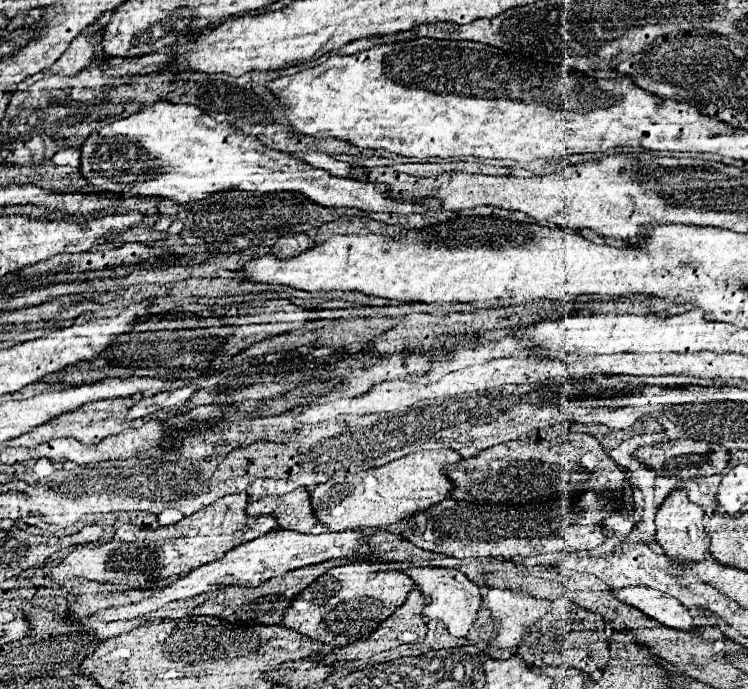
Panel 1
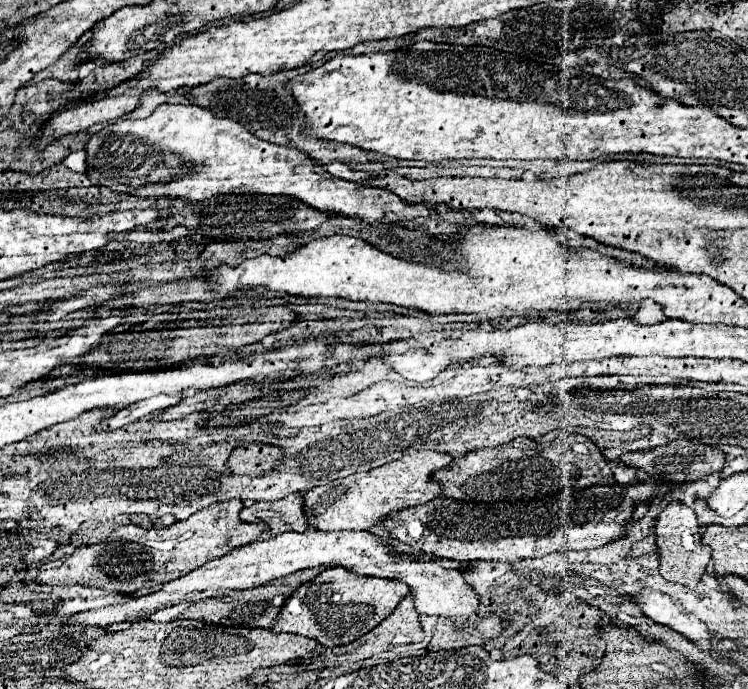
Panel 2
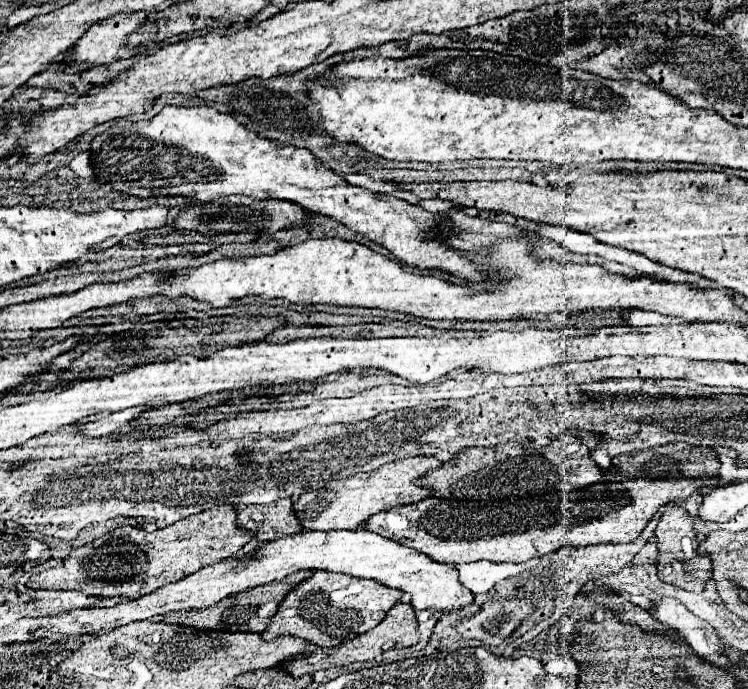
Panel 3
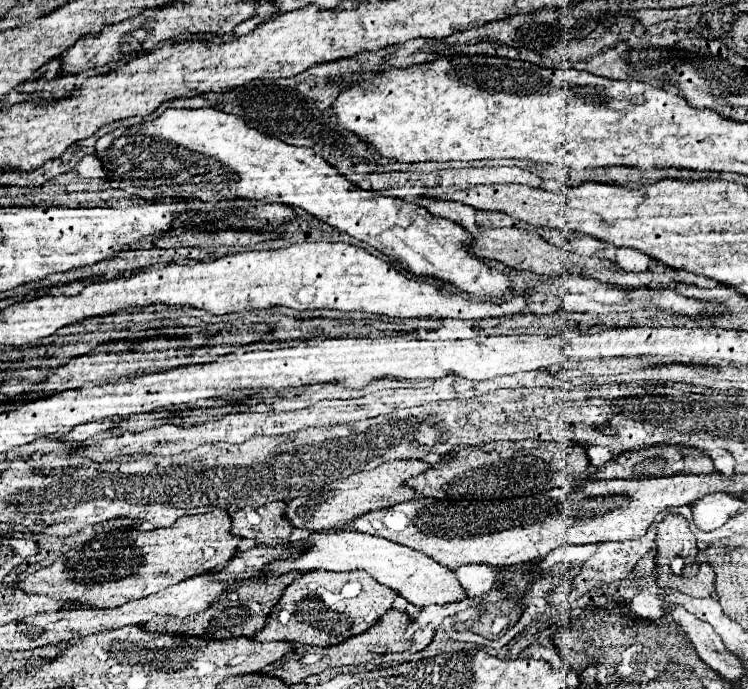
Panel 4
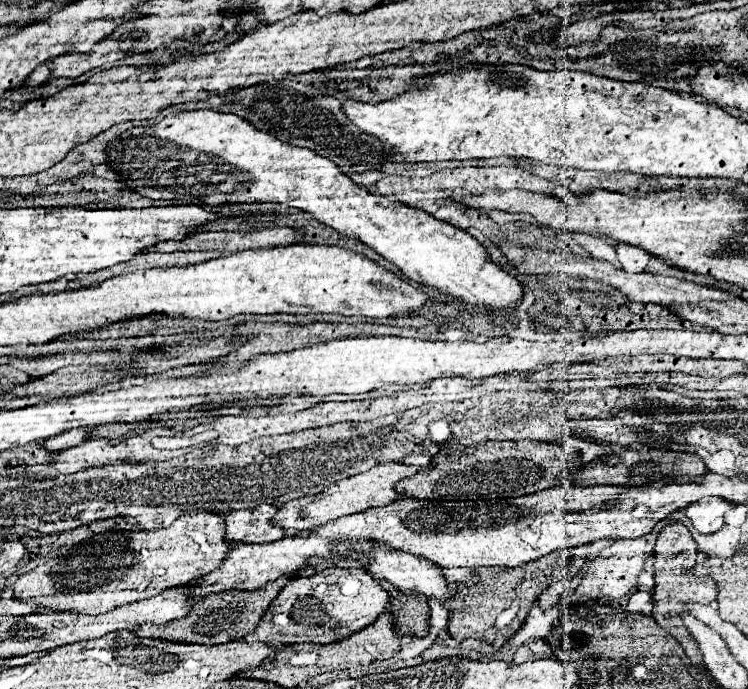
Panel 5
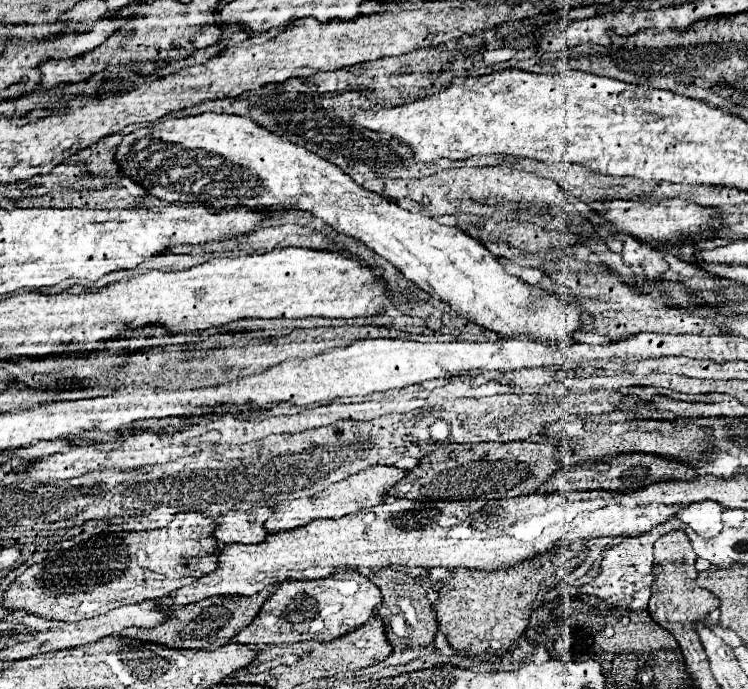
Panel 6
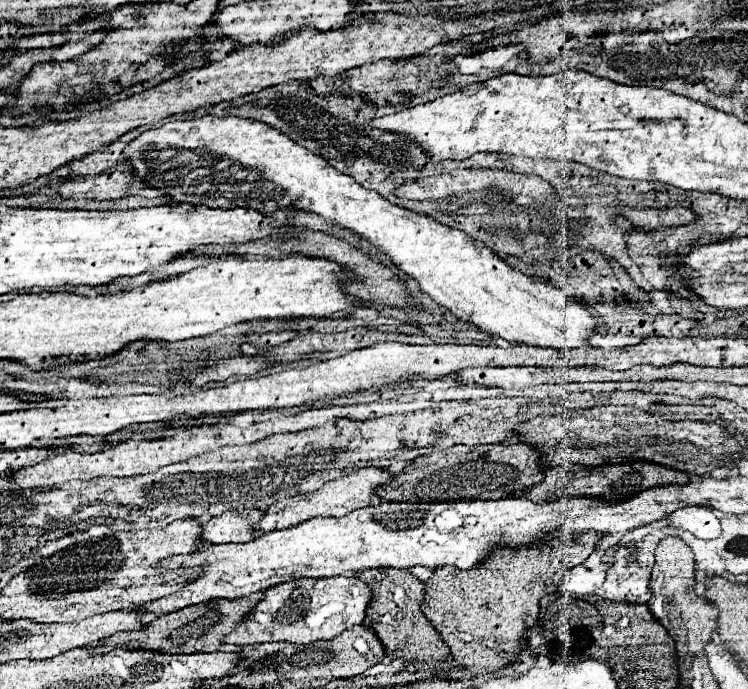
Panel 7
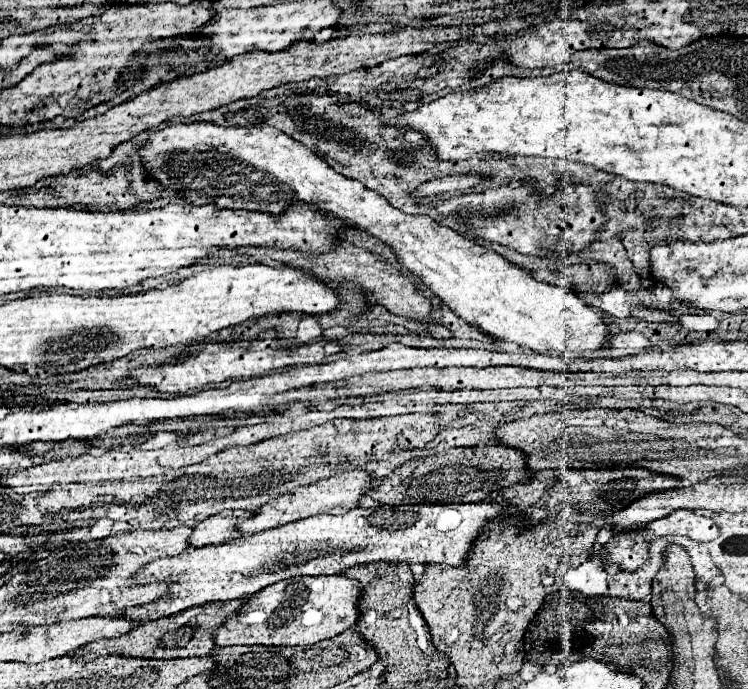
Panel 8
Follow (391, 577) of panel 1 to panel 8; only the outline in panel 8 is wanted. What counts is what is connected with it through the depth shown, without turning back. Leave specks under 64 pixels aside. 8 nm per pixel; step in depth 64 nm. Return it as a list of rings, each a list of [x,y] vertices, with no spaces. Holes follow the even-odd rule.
[[[302,576],[256,592],[214,634],[216,646],[308,646],[352,628],[358,620],[360,584],[346,576]]]

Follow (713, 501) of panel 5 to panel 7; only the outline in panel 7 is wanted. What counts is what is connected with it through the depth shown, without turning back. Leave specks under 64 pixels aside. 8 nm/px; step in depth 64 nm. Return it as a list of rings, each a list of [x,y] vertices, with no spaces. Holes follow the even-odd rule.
[[[706,506],[678,508],[666,520],[668,520],[668,526],[688,530],[696,538],[702,538],[702,540],[712,540],[720,536],[720,520],[716,512]]]

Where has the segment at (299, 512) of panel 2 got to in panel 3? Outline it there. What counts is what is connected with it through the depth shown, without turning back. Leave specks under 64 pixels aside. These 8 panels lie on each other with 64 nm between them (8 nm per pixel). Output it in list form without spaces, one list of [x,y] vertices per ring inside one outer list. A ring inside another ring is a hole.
[[[290,498],[272,502],[272,504],[244,506],[238,510],[236,524],[242,530],[254,532],[260,542],[272,542],[302,530],[300,522],[294,516]]]

